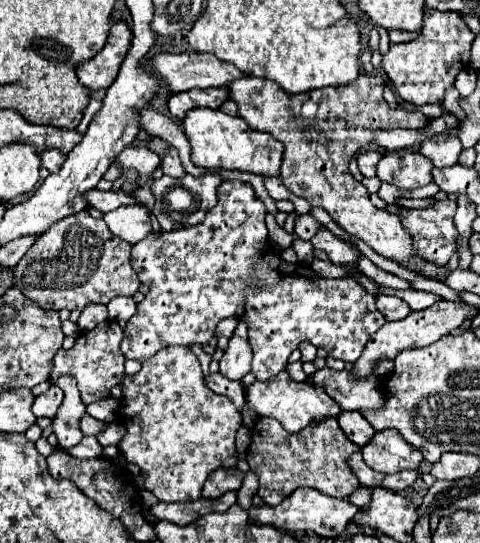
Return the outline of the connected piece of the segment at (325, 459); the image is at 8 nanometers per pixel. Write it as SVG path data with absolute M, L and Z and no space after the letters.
M327 417L323 421L313 421L313 425L307 425L301 433L287 435L283 443L271 443L271 421L259 419L255 423L255 427L251 429L251 445L247 449L247 463L251 467L251 473L255 473L259 479L259 491L257 491L259 497L267 505L277 505L281 499L291 495L297 487L313 487L331 497L349 497L351 493L355 493L359 489L359 479L353 473L353 469L349 469L347 459L357 451L359 451L359 447L353 445L345 437L345 433L339 427L335 417Z

